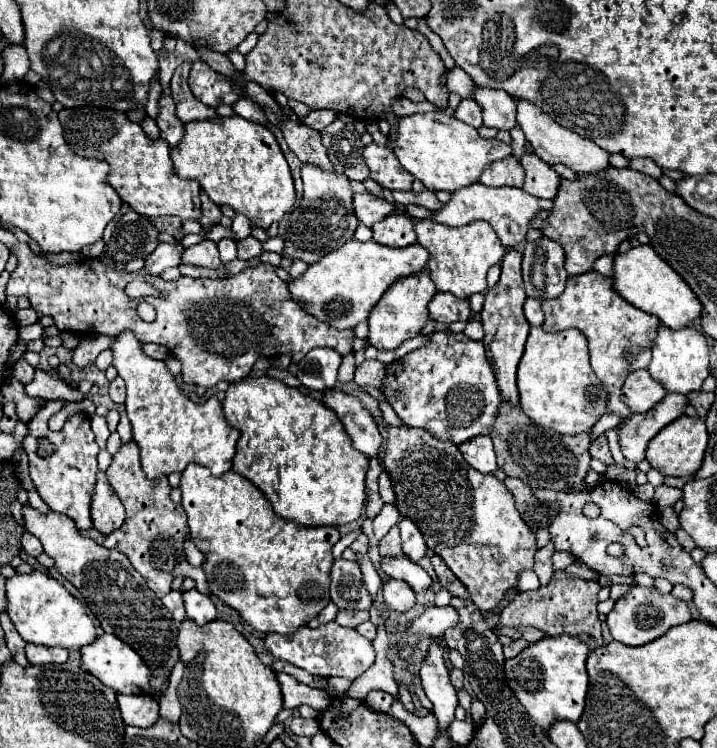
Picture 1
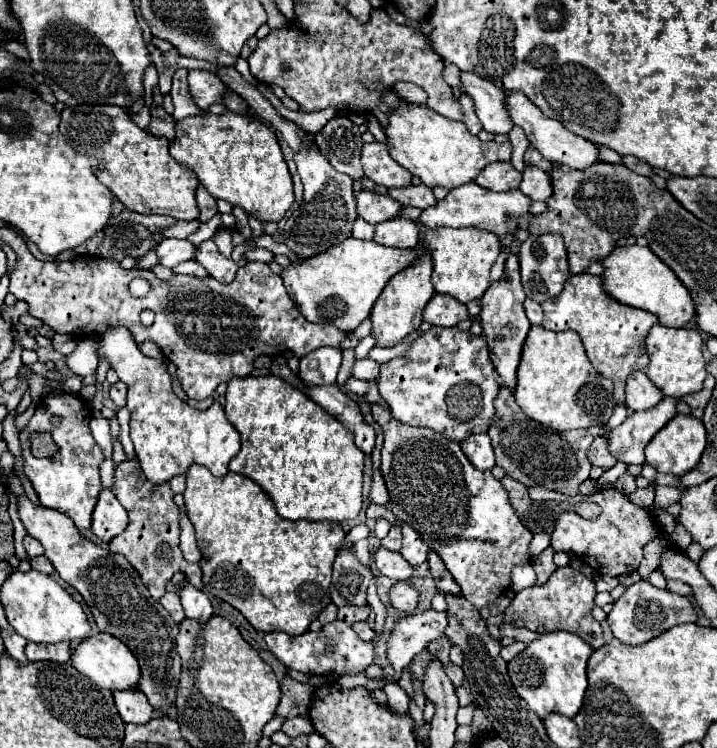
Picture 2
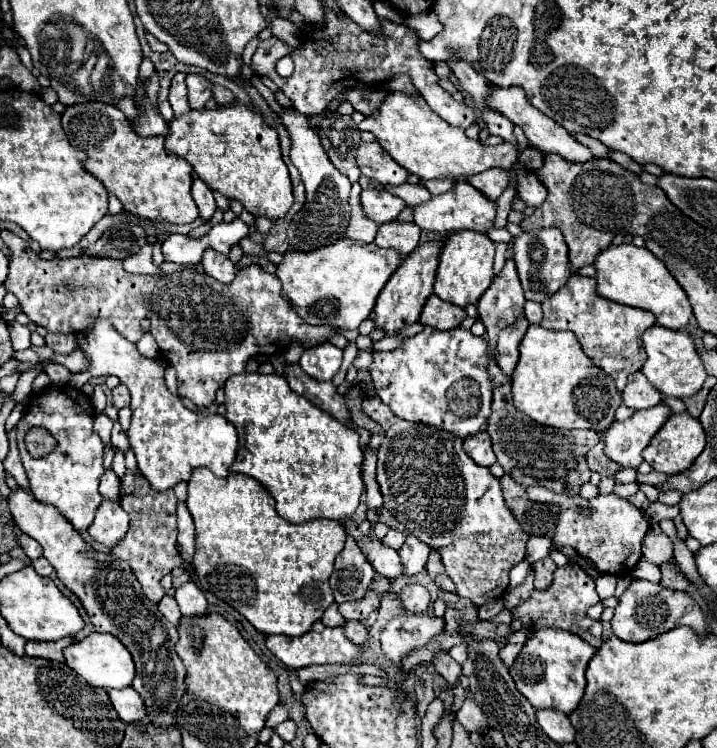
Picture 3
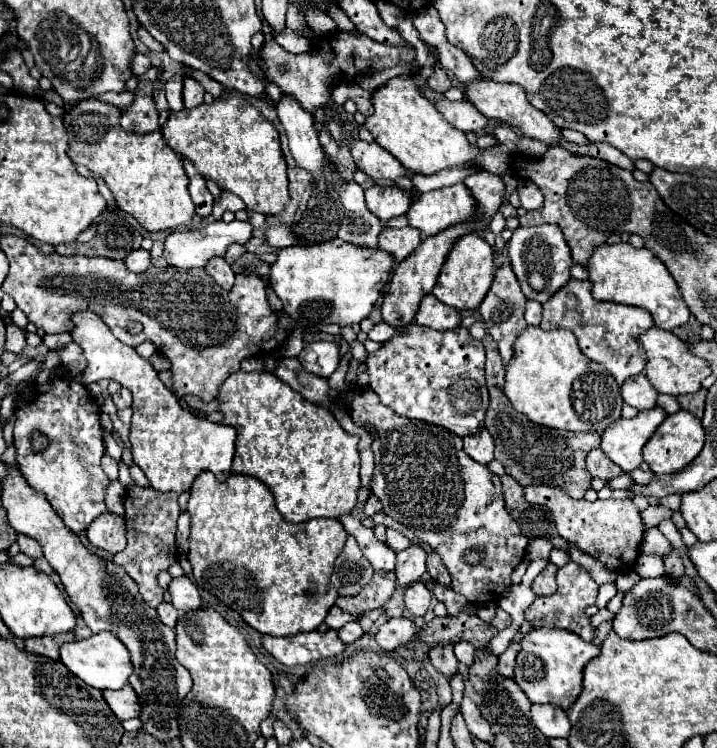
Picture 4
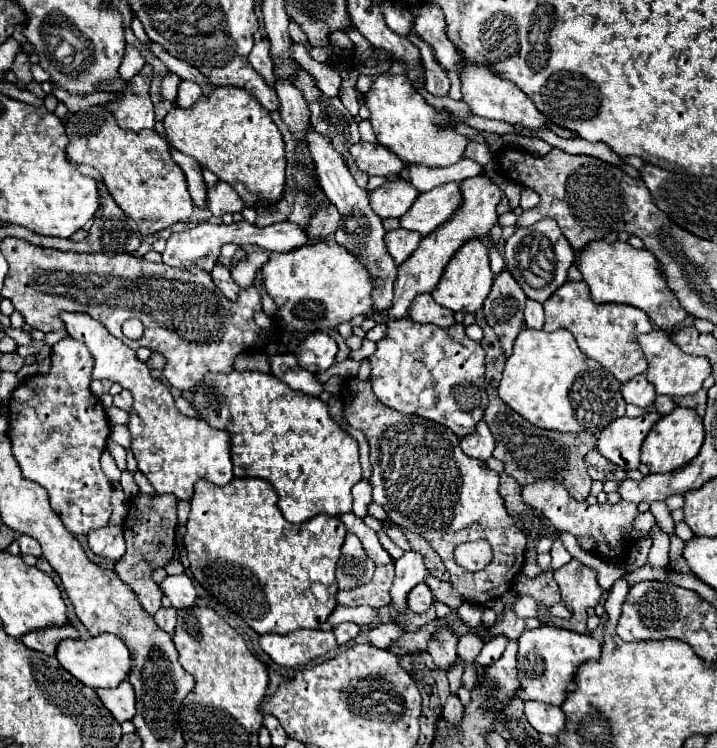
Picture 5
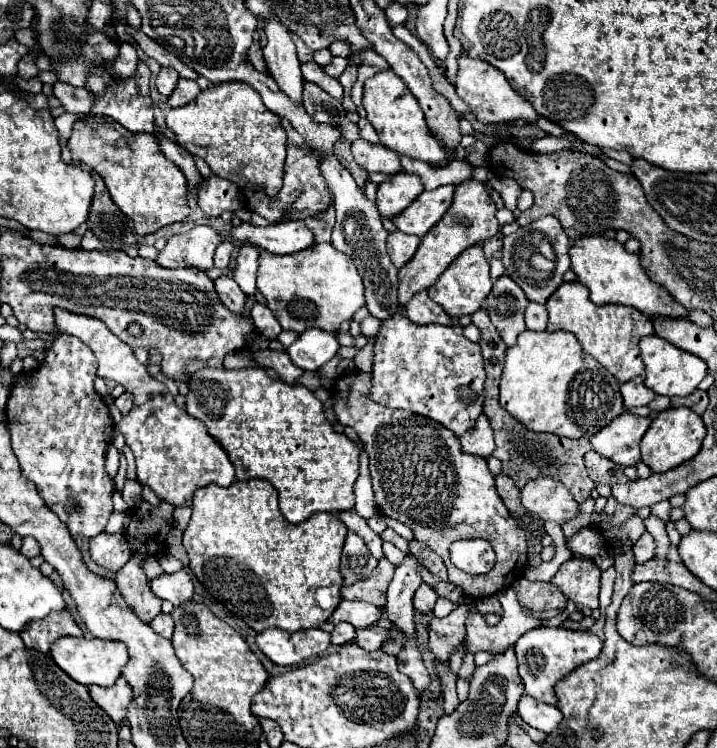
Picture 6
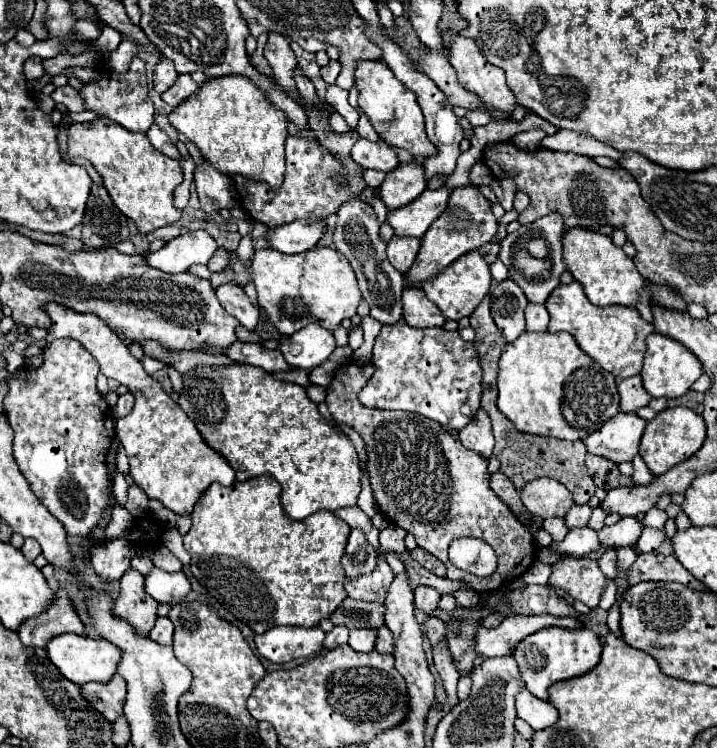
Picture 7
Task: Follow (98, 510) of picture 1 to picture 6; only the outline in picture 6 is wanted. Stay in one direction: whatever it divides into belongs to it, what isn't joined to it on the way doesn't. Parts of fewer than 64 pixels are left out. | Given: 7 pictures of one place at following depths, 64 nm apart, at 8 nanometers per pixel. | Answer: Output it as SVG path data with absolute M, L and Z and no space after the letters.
M106 532L90 540L90 554L98 566L104 566L110 572L118 572L132 556L124 534L106 534Z

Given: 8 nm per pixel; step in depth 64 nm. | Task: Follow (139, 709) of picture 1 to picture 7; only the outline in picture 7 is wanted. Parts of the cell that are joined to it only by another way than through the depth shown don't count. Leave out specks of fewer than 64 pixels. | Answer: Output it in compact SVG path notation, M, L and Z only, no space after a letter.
M114 676L108 684L96 684L88 682L80 686L80 694L92 708L96 708L106 720L116 720L116 716L122 714L124 700L126 700L126 684L122 676Z

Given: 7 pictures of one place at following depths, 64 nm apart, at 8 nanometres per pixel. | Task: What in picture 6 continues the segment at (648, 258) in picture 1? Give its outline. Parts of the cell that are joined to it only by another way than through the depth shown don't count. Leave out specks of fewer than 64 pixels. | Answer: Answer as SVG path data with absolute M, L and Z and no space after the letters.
M582 236L576 238L570 246L570 260L572 270L582 284L590 290L590 300L598 306L604 304L624 304L640 310L642 314L654 316L670 316L670 318L686 318L688 310L668 294L668 290L656 282L652 282L642 264L638 254L628 254L622 244L616 240L608 240L604 236Z

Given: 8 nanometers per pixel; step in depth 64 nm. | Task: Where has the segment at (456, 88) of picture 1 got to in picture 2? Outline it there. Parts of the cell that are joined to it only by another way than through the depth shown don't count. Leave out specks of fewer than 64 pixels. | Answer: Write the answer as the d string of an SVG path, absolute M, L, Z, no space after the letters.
M444 62L442 76L444 76L444 80L446 80L450 86L460 86L460 70L458 70L454 64Z

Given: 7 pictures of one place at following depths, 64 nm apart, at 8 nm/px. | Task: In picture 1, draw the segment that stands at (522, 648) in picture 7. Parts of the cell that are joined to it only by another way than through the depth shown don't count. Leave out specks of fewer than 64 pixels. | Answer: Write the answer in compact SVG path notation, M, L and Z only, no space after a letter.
M544 636L542 640L530 644L516 658L506 660L506 678L508 686L536 720L538 726L548 730L556 720L578 722L584 712L584 700L588 690L586 658L590 650L576 636Z

